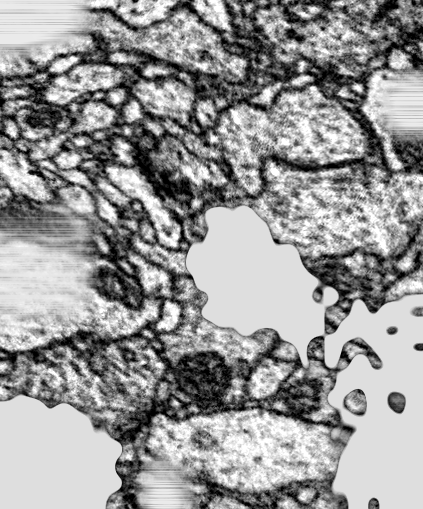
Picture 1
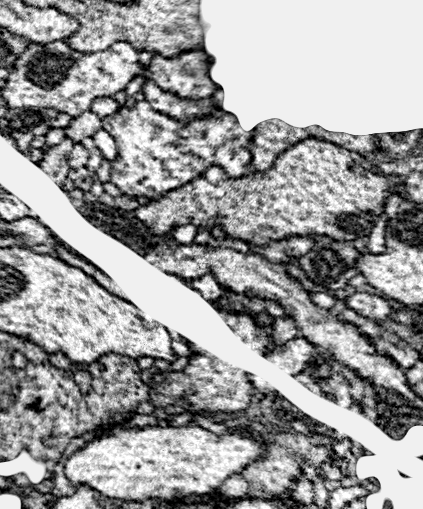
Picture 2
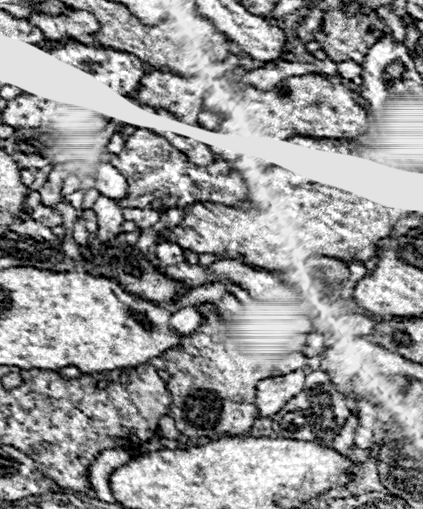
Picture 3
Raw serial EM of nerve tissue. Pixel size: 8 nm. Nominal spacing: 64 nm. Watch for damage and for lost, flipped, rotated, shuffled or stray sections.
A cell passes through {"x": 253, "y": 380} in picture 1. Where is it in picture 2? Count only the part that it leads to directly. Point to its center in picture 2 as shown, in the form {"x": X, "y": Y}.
{"x": 286, "y": 360}

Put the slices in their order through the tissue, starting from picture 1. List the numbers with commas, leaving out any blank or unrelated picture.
1, 3, 2

